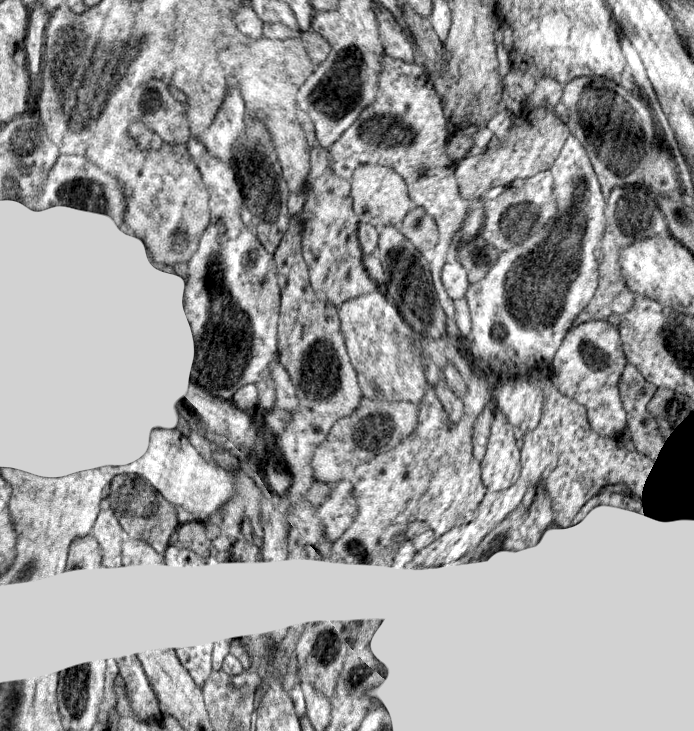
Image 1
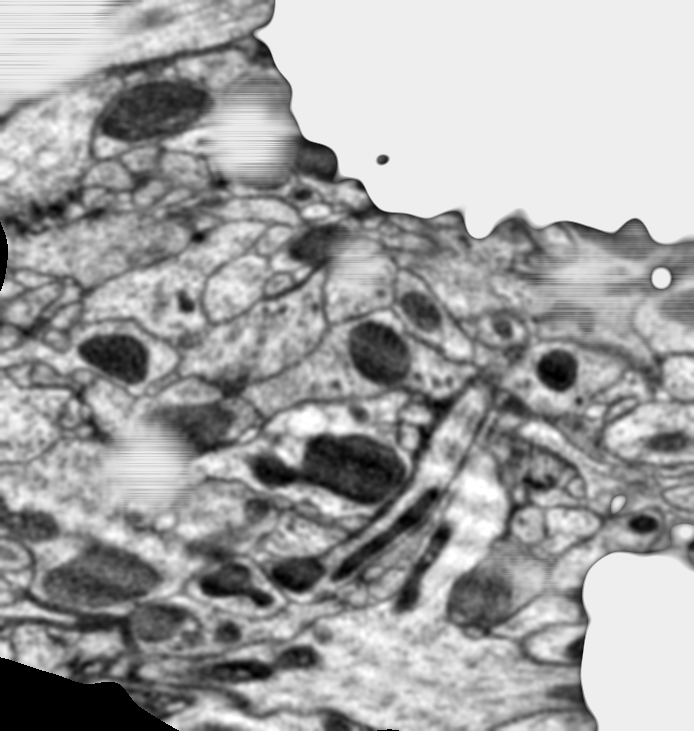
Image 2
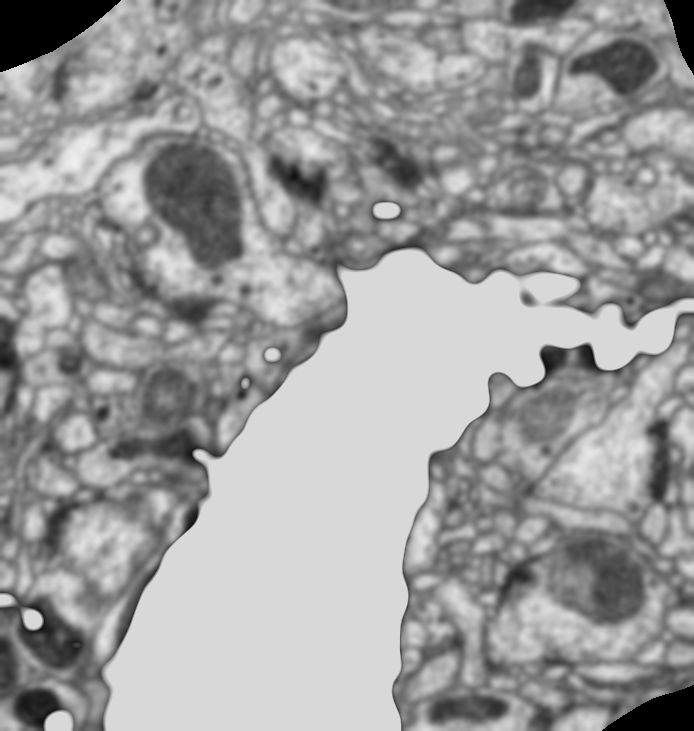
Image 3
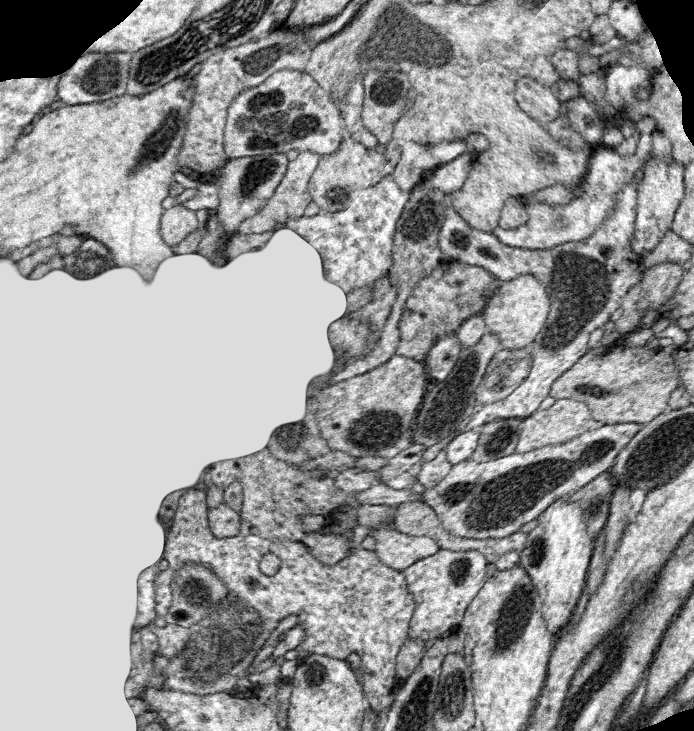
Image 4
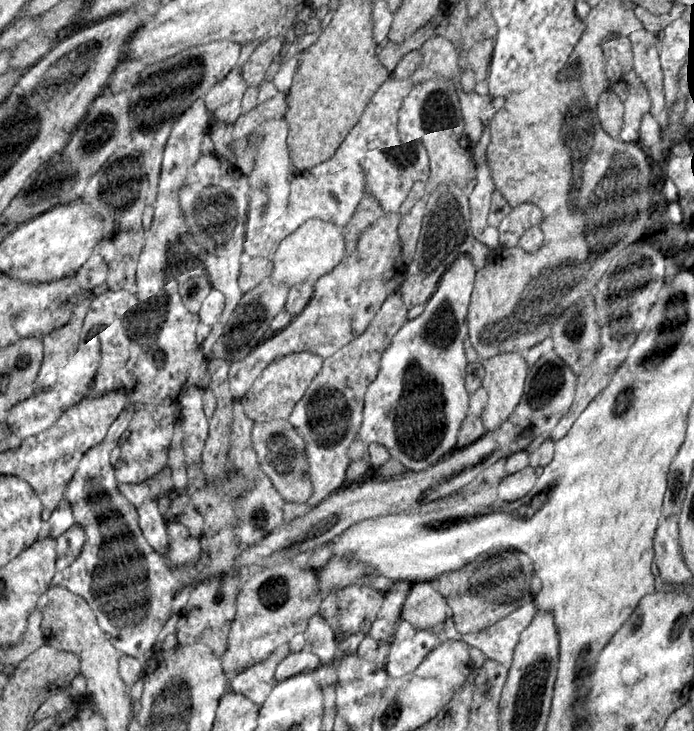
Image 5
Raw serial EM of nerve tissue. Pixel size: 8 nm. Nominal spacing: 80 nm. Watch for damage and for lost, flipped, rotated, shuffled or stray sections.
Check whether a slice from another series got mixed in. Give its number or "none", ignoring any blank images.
3

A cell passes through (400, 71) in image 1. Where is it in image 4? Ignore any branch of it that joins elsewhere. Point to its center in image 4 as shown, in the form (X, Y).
(584, 282)

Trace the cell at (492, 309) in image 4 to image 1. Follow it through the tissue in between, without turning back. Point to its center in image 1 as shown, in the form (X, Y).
(379, 196)

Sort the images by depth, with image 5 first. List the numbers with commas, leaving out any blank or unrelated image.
5, 2, 1, 4

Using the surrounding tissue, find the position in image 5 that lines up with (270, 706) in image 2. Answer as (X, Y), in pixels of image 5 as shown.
(687, 393)

